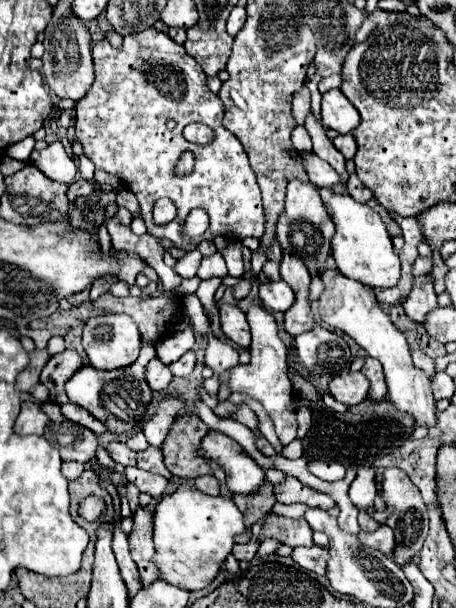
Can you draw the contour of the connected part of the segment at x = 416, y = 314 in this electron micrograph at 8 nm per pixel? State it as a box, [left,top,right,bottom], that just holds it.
[403,276,437,324]

